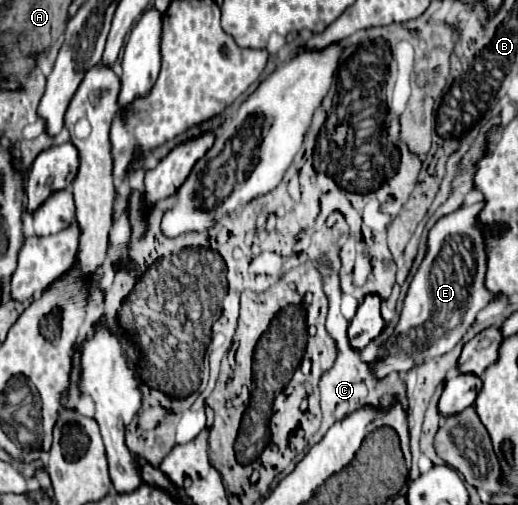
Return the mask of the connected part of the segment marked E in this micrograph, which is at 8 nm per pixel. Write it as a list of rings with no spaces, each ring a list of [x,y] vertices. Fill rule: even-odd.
[[[478,201],[470,207],[458,209],[442,217],[428,235],[428,253],[422,261],[418,273],[410,283],[410,291],[404,299],[404,309],[400,323],[394,329],[392,337],[384,345],[384,357],[374,361],[378,365],[378,377],[388,377],[410,369],[414,361],[426,357],[438,357],[454,349],[454,345],[464,337],[464,333],[476,321],[476,315],[500,295],[486,289],[486,239],[502,231],[502,225],[492,225],[490,231],[486,225],[478,223],[478,215],[484,209],[484,201]],[[460,261],[464,267],[460,269]]]

